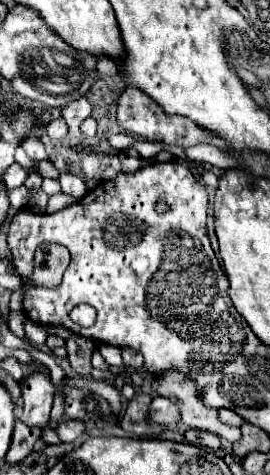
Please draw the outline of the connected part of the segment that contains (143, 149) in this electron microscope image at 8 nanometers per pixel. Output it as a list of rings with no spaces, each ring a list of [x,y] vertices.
[[[139,141],[128,147],[136,150],[142,158],[149,158],[163,150],[163,144],[149,141]]]

